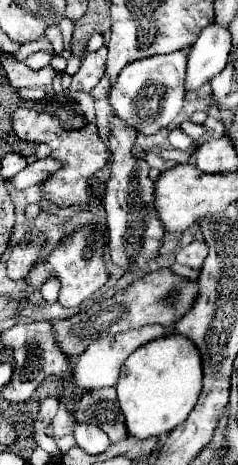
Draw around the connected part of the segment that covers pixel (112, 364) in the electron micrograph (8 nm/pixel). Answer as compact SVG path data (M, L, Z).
M155 324L155 326L145 326L143 330L129 330L129 334L117 334L115 338L97 338L95 342L91 342L91 346L87 346L87 350L77 360L75 386L83 392L93 392L93 390L115 386L115 382L119 378L119 370L121 370L123 362L127 360L127 356L131 352L135 352L139 346L143 346L151 340L165 338L165 336L171 336L171 334L173 334L171 328Z

